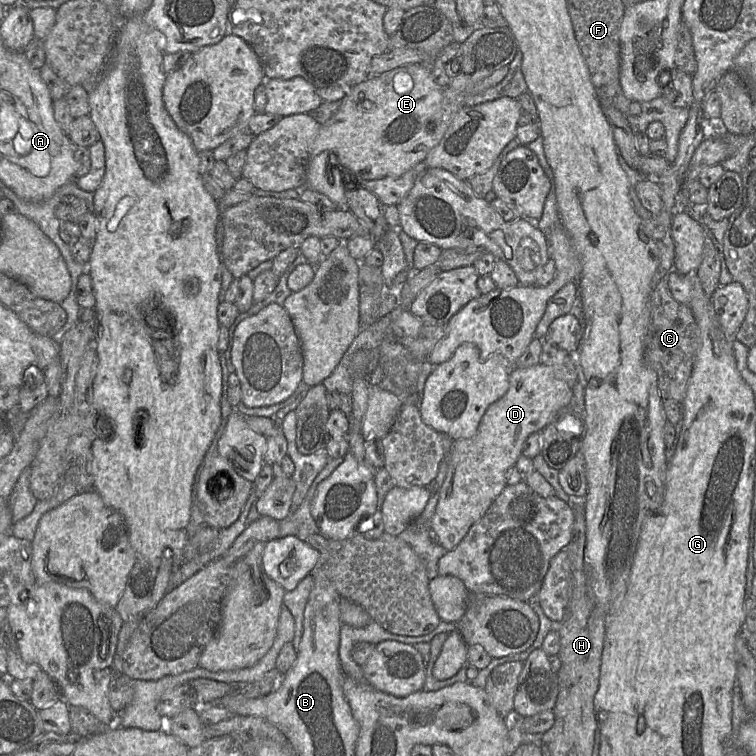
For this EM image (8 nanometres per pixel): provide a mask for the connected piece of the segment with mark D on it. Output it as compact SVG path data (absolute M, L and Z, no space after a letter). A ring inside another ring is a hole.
M538 363L526 368L514 368L509 374L509 389L493 402L482 416L476 434L471 438L453 440L451 460L444 483L440 489L439 500L431 520L431 530L435 540L447 551L455 549L466 536L469 529L487 512L492 503L504 490L506 474L521 456L526 439L534 432L541 431L569 410L573 397L571 387L559 378L554 369Z

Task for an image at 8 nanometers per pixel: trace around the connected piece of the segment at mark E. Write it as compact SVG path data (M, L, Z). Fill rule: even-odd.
M415 63L403 65L352 86L341 100L336 113L321 124L311 147L305 187L329 197L337 209L348 210L345 197L350 177L357 180L376 180L398 177L424 162L427 154L439 144L454 116L462 107L445 104L443 87L433 79L431 67Z

